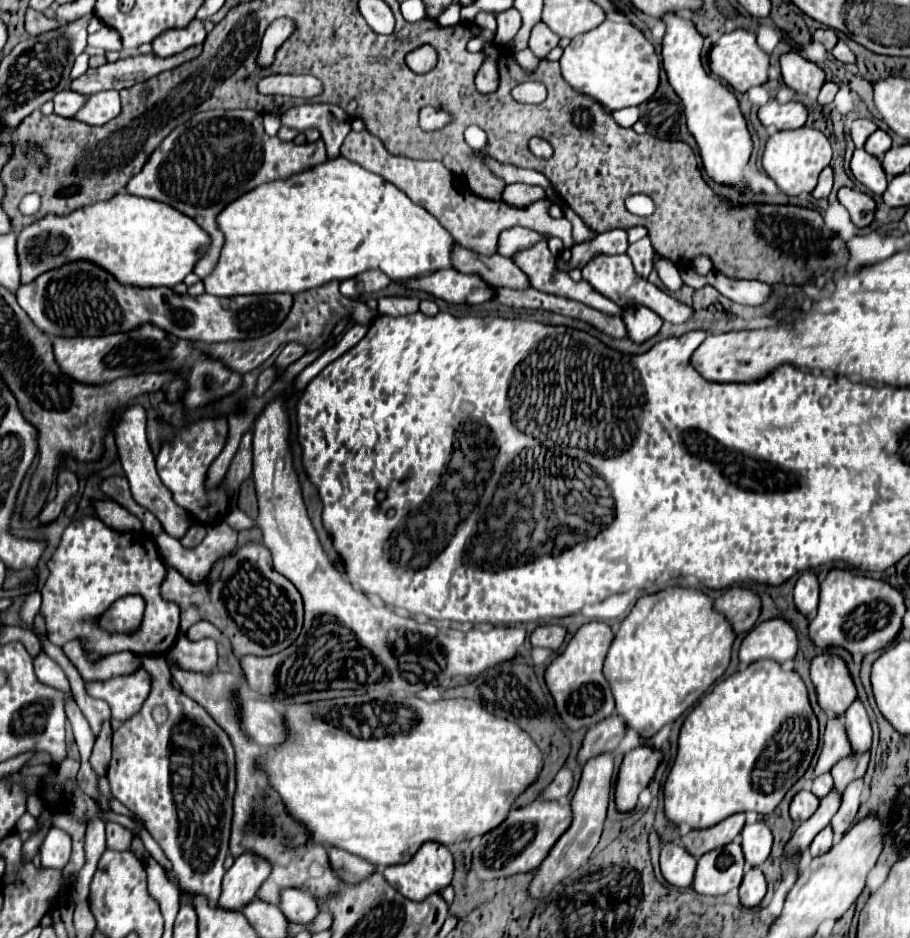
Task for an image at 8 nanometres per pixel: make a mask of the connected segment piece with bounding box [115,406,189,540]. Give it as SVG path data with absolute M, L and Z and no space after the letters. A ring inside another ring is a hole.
M131 406L123 412L123 418L119 422L119 426L115 428L115 440L117 440L117 448L119 448L119 458L123 464L123 470L127 474L129 486L131 486L131 494L135 498L135 502L143 508L147 508L149 512L153 512L157 516L157 520L163 524L163 530L173 536L173 538L183 538L183 534L187 532L187 518L185 518L185 510L179 508L171 494L163 494L163 484L157 476L155 470L155 458L153 452L147 444L146 435L146 413L143 412L141 406Z

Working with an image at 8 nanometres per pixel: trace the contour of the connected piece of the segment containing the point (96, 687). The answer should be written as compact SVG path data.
M140 668L137 674L109 678L109 682L85 682L85 690L91 698L99 698L109 704L113 720L125 722L141 710L149 694L149 674Z

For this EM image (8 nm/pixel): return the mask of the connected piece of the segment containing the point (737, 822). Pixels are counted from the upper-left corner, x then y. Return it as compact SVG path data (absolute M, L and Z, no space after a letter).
M741 812L741 814L733 814L733 816L725 818L725 822L717 824L709 830L693 830L693 832L685 834L681 838L681 842L691 856L699 858L699 856L707 854L709 850L715 850L715 848L721 848L721 846L733 842L741 834L743 826L745 826L745 814Z

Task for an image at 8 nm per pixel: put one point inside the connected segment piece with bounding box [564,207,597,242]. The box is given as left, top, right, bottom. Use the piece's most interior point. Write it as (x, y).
(580, 231)

